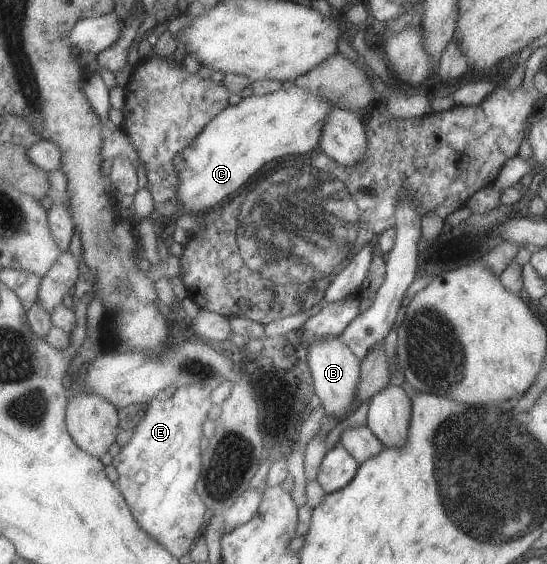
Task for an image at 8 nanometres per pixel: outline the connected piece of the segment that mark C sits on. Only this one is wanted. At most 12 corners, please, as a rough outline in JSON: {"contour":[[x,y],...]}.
{"contour":[[293,86],[223,108],[173,158],[199,216],[271,160],[317,149],[335,107]]}

